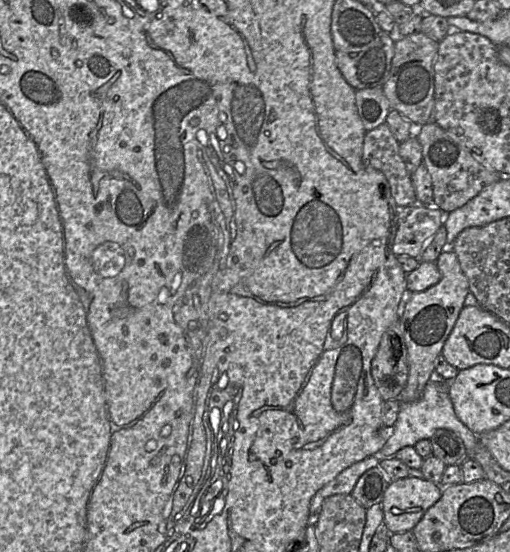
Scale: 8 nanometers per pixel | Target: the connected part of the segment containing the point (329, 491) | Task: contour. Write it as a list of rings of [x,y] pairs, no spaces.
[[[369,456],[364,460],[356,462],[350,467],[346,468],[327,485],[318,490],[311,499],[308,525],[316,525],[321,506],[327,497],[335,494],[351,494],[361,475],[369,469],[378,466],[379,463],[380,461],[377,457]]]

